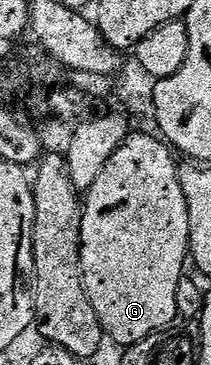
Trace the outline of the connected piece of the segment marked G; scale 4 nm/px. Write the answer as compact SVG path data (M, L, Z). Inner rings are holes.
M137 131L130 134L121 143L119 150L111 154L111 162L107 162L107 166L103 166L103 174L95 178L95 186L91 186L83 196L83 226L81 227L83 286L87 290L87 298L91 298L91 306L95 306L95 314L99 314L99 322L103 326L106 337L110 341L114 340L115 343L121 344L120 346L143 342L148 335L164 333L170 327L168 324L177 316L179 282L186 275L185 264L187 268L189 260L189 215L187 214L187 198L183 196L183 186L179 186L179 174L177 173L179 164L178 161L173 161L174 153L170 145L164 139L153 136L144 136L143 133Z

